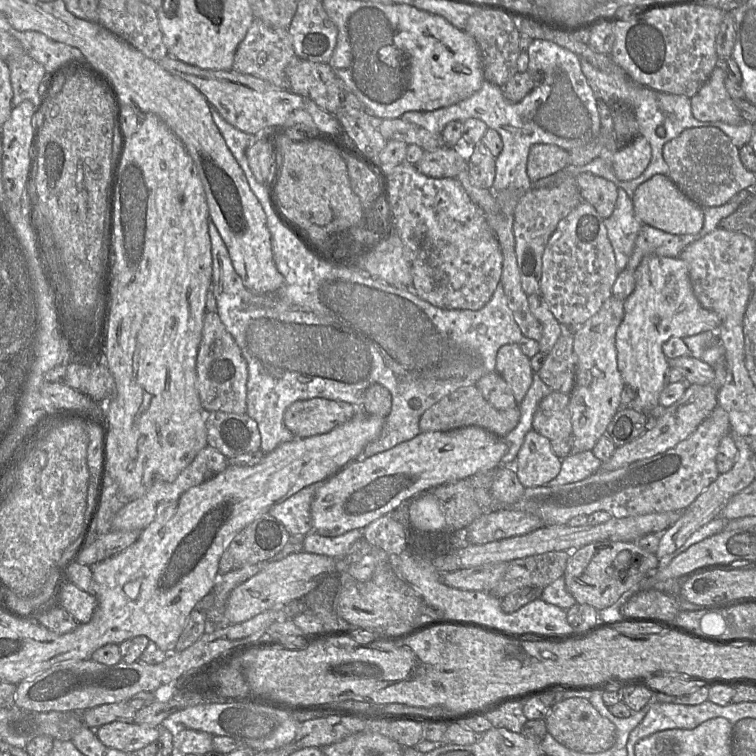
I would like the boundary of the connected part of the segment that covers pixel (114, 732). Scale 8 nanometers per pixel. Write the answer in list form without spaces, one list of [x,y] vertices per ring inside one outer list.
[[[114,721],[93,730],[104,745],[126,753],[157,742],[159,737],[158,727],[142,726],[135,722]]]

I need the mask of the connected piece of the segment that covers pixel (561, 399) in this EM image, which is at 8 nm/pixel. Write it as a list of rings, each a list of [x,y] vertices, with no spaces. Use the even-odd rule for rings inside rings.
[[[552,391],[539,403],[532,422],[532,430],[546,437],[558,458],[572,452],[572,424],[569,395]]]

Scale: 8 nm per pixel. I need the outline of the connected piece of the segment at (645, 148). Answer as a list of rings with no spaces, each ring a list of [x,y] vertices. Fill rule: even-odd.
[[[642,135],[616,151],[611,159],[615,176],[622,181],[638,178],[651,161],[651,146]]]

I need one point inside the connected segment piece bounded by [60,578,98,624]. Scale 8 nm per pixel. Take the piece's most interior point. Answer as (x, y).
(80, 604)

